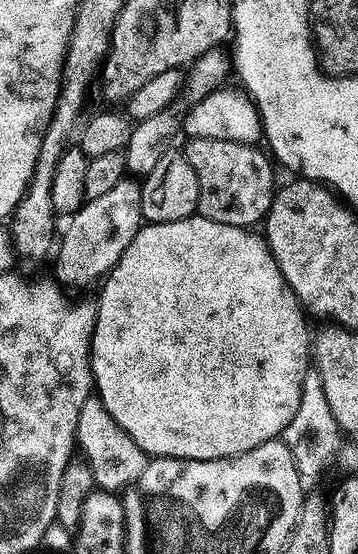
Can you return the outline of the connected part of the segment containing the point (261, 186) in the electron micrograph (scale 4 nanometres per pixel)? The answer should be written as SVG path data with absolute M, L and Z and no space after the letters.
M193 137L181 149L184 157L189 159L189 167L197 171L197 187L199 188L198 216L213 219L226 225L241 225L255 227L266 218L271 199L277 192L275 173L271 170L273 161L262 148L245 143L233 143L229 139L209 139L208 137Z

